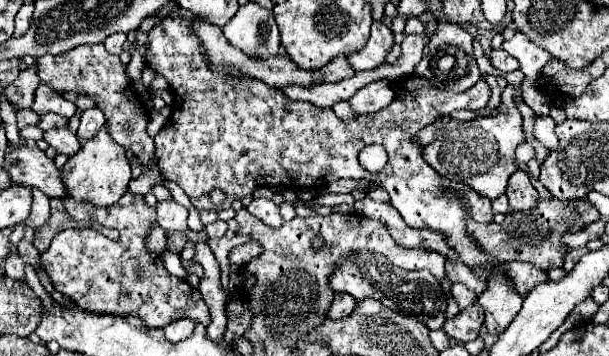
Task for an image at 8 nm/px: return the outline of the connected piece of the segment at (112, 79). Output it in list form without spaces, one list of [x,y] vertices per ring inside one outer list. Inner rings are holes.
[[[103,43],[85,44],[71,49],[69,53],[61,53],[57,57],[45,55],[37,59],[37,75],[41,83],[47,83],[55,91],[73,91],[79,95],[87,95],[93,99],[95,107],[99,107],[105,115],[107,129],[111,137],[127,151],[133,151],[139,165],[153,167],[155,143],[147,135],[149,111],[141,105],[139,97],[129,91],[129,77],[125,73],[125,65],[119,57],[109,55]]]

